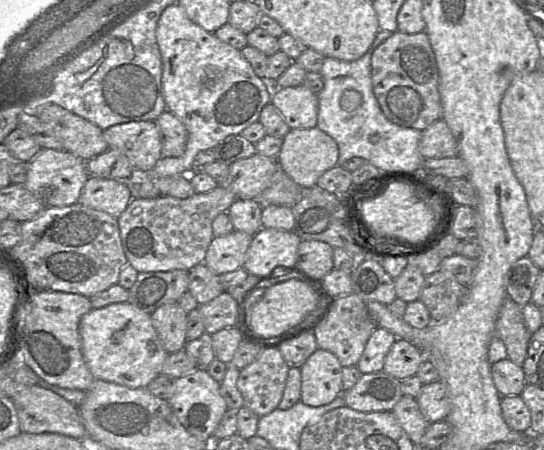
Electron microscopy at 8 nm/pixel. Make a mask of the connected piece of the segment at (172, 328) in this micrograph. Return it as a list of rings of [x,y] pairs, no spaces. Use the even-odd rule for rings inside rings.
[[[177,302],[162,305],[151,314],[152,324],[168,354],[184,350],[187,316]]]

